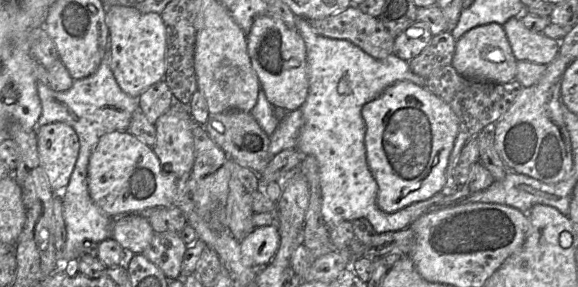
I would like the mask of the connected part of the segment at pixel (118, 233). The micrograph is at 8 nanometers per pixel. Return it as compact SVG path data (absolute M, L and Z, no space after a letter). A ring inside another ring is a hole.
M126 214L114 218L111 227L111 238L129 255L141 254L150 244L154 233L148 219L140 214Z

